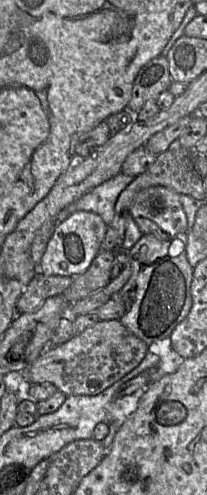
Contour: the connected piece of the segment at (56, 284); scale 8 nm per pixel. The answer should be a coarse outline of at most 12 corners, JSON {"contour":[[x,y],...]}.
{"contour":[[37,272],[18,299],[17,312],[35,311],[63,295],[73,277]]}

